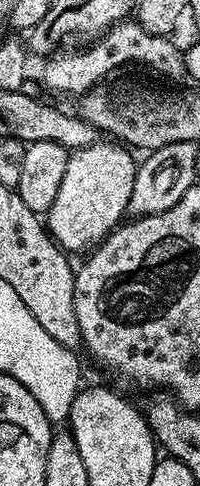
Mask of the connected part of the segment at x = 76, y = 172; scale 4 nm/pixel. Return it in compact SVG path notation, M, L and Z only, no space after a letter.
M97 140L86 148L69 153L66 176L62 176L62 188L58 188L58 196L54 196L54 204L47 212L46 229L56 245L65 252L87 251L95 247L125 217L138 162L132 159L131 149L112 140L104 141L108 142Z

